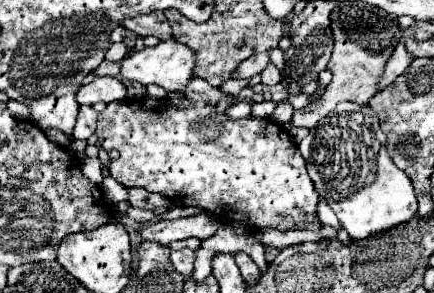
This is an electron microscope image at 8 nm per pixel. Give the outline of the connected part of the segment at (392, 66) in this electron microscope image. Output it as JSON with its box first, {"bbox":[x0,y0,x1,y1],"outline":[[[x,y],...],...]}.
{"bbox":[377,42,413,92],"outline":[[[399,42],[395,46],[389,62],[385,64],[385,70],[381,74],[381,82],[377,82],[377,92],[381,92],[381,88],[385,88],[385,86],[391,86],[397,80],[397,76],[405,72],[405,68],[411,64],[411,60],[413,60],[413,56],[407,54],[403,42]]]}

